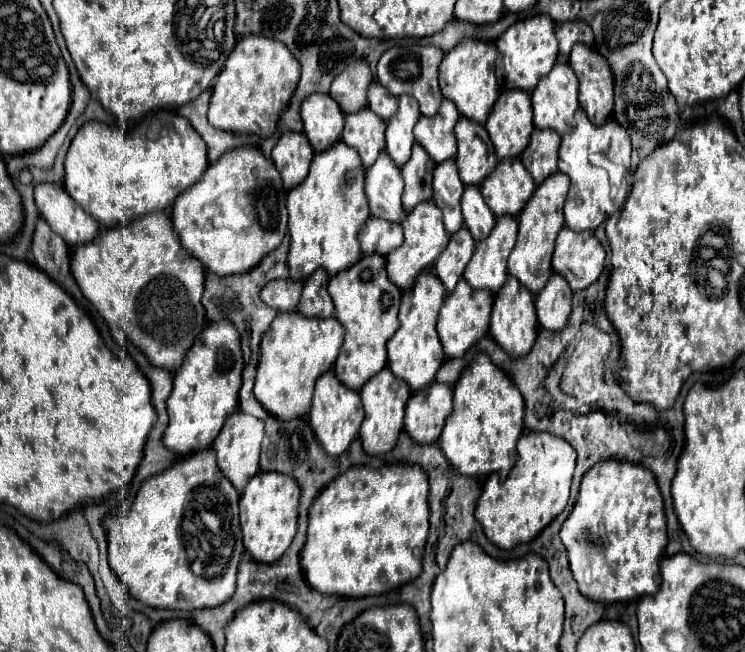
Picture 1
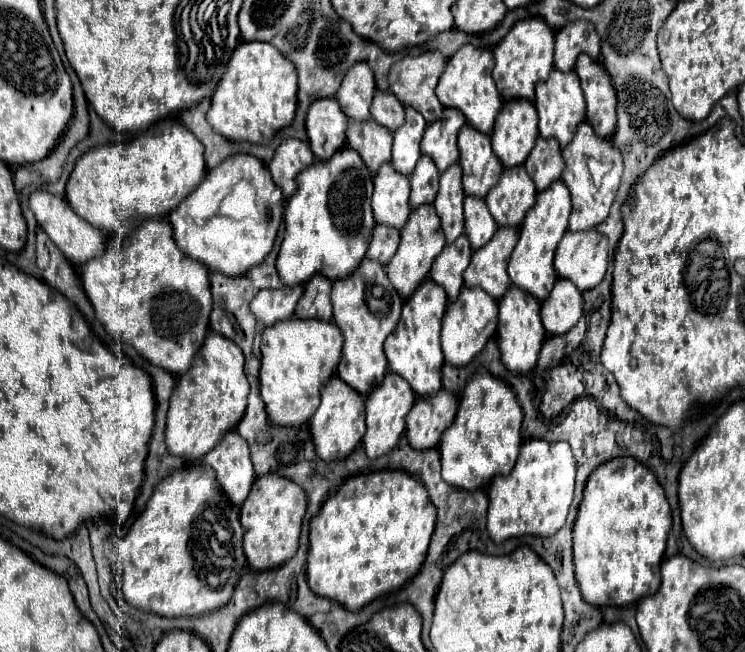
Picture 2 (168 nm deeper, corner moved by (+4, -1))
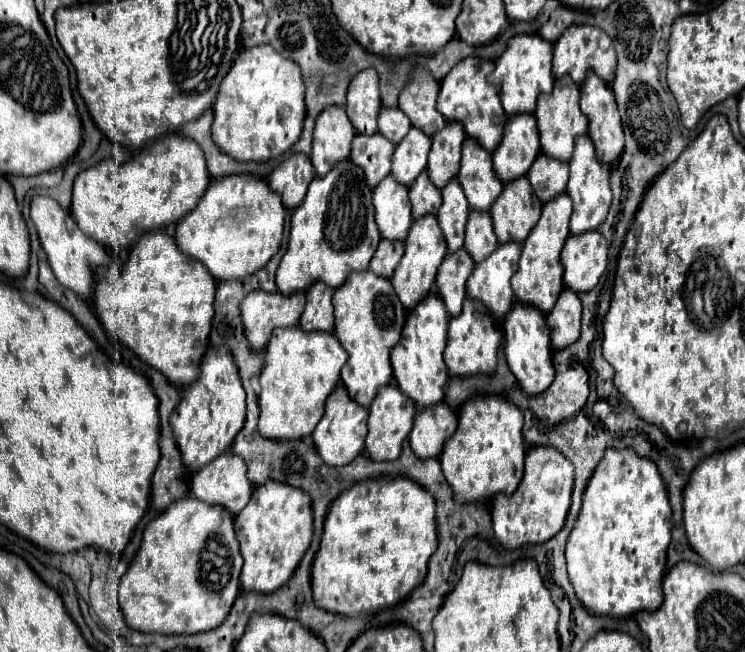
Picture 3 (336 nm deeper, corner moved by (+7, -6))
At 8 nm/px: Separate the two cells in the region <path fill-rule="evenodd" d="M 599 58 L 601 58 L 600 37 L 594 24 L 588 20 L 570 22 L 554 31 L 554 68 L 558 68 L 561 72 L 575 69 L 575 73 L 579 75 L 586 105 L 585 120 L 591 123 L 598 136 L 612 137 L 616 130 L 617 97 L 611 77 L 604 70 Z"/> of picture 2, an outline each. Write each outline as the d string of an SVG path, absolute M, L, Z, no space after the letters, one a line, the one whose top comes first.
M588 20L567 23L554 31L554 68L569 72L575 68L579 55L601 58L600 37Z
M579 55L575 63L586 105L586 121L600 137L612 137L616 130L617 97L611 77L600 59Z

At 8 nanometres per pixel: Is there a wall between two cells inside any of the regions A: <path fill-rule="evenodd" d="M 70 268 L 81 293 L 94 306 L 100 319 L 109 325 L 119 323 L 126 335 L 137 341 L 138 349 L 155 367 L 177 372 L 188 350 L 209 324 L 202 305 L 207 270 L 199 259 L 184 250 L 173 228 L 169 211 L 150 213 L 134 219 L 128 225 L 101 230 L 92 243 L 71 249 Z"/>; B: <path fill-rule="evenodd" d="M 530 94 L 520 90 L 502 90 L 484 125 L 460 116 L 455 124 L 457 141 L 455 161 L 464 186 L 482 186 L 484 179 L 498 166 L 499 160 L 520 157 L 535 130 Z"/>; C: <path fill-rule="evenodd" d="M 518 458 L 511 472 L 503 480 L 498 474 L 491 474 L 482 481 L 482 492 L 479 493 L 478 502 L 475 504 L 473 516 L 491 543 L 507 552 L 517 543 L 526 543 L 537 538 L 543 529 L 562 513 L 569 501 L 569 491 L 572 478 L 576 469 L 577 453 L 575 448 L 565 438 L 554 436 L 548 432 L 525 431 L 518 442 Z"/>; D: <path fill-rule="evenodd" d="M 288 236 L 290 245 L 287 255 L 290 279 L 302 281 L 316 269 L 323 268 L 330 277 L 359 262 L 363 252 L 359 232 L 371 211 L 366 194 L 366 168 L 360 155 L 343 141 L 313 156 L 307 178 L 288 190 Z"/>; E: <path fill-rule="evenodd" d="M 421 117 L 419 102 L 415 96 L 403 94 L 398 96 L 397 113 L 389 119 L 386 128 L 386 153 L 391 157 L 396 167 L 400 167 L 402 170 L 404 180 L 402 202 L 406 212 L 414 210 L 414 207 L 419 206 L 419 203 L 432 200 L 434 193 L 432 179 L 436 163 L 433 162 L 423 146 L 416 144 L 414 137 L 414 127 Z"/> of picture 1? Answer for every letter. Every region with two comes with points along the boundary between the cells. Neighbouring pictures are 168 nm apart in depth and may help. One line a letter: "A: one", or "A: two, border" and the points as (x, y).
A: one
B: two, border (484, 125), (483, 128), (490, 139), (494, 154), (499, 159)
C: one
D: one
E: two, border (416, 144), (411, 149), (410, 156), (402, 168)

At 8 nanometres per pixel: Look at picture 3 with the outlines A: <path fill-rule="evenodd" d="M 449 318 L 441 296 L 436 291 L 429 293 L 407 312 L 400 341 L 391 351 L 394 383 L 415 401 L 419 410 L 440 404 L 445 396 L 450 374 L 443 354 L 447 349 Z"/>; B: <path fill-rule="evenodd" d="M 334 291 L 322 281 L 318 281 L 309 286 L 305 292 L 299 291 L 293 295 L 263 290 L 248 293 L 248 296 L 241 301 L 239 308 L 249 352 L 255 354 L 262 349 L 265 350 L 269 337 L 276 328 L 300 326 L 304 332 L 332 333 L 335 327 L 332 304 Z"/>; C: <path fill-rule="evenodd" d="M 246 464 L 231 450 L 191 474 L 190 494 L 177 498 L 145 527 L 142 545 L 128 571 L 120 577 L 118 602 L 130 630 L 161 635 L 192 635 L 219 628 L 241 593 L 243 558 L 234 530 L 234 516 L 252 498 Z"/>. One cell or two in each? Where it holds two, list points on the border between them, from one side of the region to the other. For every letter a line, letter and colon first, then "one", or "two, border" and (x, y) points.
A: one
B: two, border (305, 292), (304, 307), (298, 320), (299, 325)
C: two, border (190, 494), (210, 504), (222, 505), (233, 516)

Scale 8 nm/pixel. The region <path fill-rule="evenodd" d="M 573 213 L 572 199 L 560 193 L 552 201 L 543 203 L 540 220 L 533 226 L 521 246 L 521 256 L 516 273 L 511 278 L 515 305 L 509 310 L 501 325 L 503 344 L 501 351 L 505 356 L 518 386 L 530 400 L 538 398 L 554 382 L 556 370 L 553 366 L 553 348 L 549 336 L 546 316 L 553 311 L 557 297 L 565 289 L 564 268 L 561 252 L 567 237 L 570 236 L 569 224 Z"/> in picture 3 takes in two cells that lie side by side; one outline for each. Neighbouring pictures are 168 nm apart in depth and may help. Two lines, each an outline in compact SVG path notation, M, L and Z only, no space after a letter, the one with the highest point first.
M565 192L552 198L552 201L543 203L540 220L533 226L528 238L525 238L524 244L521 246L519 265L511 278L515 300L523 302L524 305L536 306L541 313L552 312L557 297L565 289L561 252L567 237L570 236L569 224L572 213L572 199Z
M515 300L512 310L509 310L501 325L503 328L503 344L501 351L505 356L510 371L512 371L518 386L530 400L538 398L554 382L556 370L553 366L553 348L546 322L547 314L533 305L524 305Z

